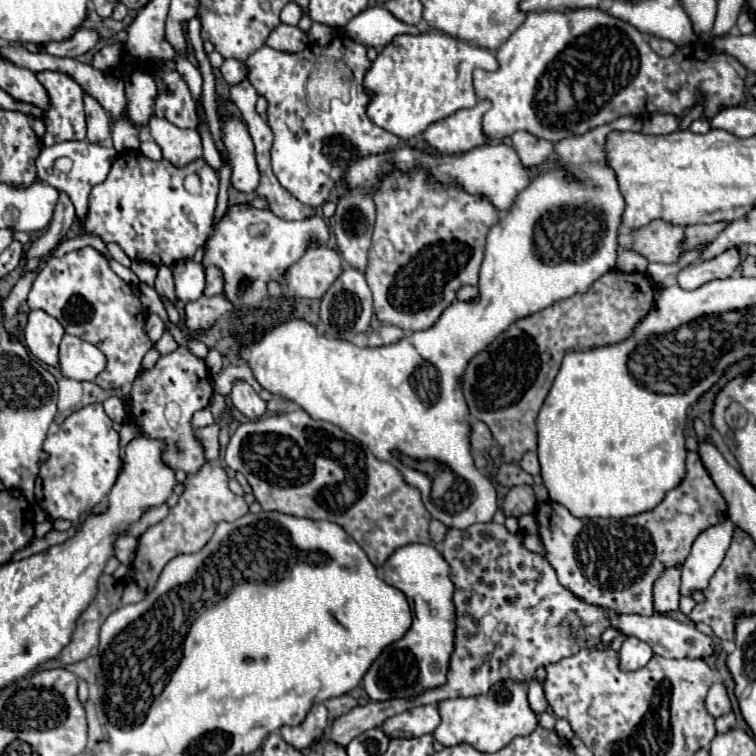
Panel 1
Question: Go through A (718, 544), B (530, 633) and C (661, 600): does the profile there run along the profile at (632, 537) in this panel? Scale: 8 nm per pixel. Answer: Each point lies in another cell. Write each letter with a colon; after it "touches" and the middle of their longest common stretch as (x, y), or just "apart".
A: touches (698, 536)
B: touches (587, 602)
C: touches (654, 583)

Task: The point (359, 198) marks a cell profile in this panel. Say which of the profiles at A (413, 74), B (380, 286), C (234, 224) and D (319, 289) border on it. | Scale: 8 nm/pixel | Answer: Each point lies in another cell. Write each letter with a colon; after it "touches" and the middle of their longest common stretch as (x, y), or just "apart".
A: apart
B: touches (373, 230)
C: touches (330, 231)
D: touches (339, 255)

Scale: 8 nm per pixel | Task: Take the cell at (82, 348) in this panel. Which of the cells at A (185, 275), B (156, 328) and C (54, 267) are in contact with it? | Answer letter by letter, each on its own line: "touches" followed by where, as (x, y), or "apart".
A: apart
B: apart
C: touches (96, 346)

